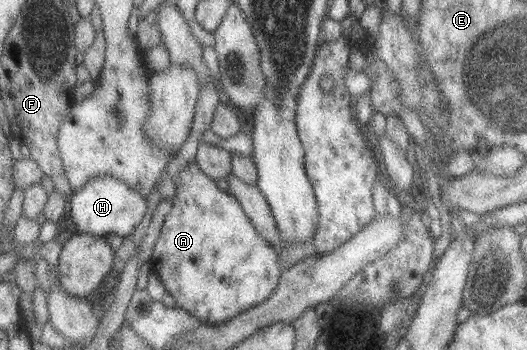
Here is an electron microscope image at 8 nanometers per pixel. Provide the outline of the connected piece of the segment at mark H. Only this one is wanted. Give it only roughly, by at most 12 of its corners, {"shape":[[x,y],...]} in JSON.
{"shape":[[109,175],[69,197],[77,232],[127,237],[146,199]]}

